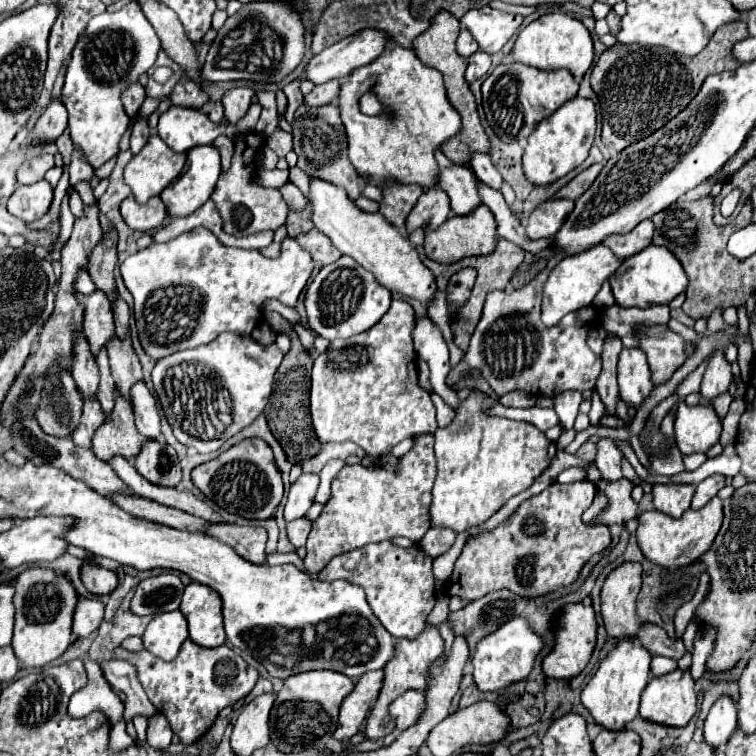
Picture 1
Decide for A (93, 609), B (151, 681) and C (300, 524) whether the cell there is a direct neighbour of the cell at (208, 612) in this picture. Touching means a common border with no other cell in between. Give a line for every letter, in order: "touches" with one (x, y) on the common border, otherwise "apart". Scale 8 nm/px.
A: apart
B: touches (205, 646)
C: apart

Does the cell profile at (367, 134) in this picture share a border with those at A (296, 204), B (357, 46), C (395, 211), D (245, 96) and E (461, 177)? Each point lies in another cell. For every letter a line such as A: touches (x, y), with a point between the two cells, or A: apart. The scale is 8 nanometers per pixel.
A: apart
B: touches (370, 61)
C: touches (409, 183)
D: apart
E: touches (437, 166)

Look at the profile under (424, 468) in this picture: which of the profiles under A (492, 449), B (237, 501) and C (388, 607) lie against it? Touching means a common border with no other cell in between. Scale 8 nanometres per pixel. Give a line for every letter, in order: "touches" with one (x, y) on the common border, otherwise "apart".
A: touches (434, 479)
B: apart
C: touches (350, 550)

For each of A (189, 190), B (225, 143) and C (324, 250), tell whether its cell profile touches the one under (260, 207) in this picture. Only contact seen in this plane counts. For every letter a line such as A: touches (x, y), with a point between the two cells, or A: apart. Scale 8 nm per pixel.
A: touches (215, 185)
B: touches (230, 158)
C: apart

